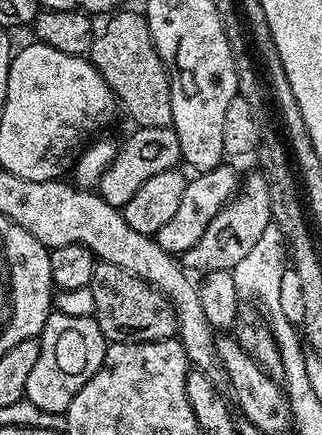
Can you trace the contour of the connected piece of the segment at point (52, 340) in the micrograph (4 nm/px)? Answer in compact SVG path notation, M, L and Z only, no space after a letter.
M59 310L51 311L40 337L40 358L28 374L25 399L42 412L65 413L76 394L100 370L108 341L94 318L74 317Z

